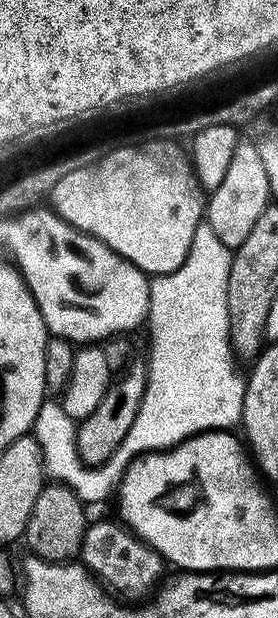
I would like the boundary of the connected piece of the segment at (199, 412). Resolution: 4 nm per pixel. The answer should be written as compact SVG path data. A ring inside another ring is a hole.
M207 220L198 224L198 232L194 232L194 240L190 243L190 252L186 260L174 272L155 275L148 283L148 317L147 329L152 329L152 351L146 355L148 364L148 383L142 396L142 404L138 408L138 416L134 416L134 425L114 456L101 466L88 466L78 456L76 443L77 422L66 416L63 405L59 401L46 400L42 408L38 408L38 416L30 431L42 448L45 475L52 482L61 482L72 489L85 504L104 502L113 497L119 487L125 470L134 459L142 454L150 454L158 450L171 450L196 434L204 434L207 430L231 431L242 416L244 403L245 375L240 375L238 359L232 350L230 340L230 308L226 300L226 288L230 280L230 264L233 251L218 238L214 228L210 228Z

